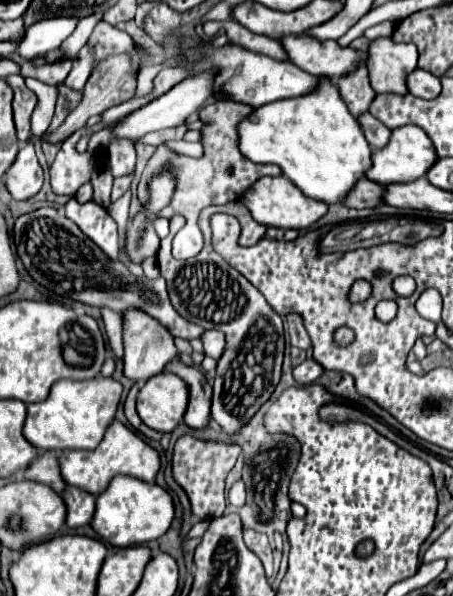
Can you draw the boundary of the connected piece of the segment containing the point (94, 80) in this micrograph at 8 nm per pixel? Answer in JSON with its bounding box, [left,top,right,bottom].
[51,55,137,143]

